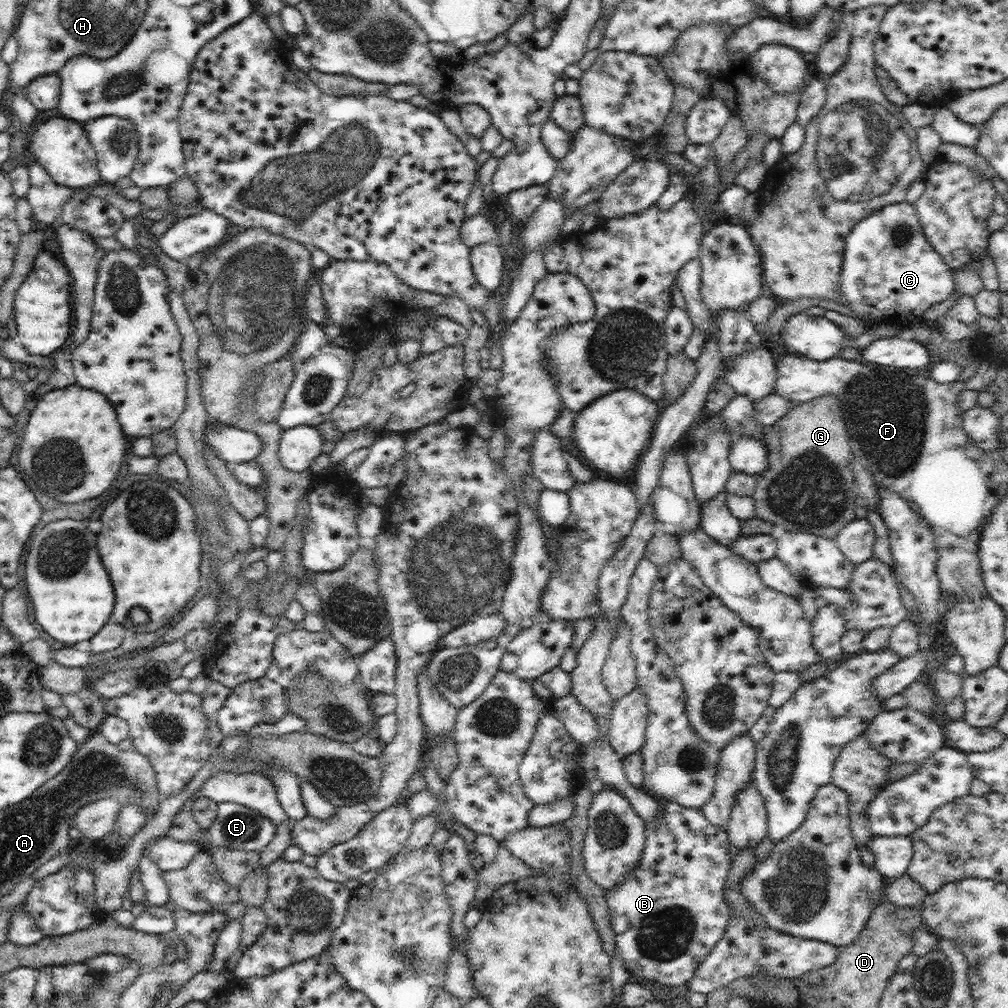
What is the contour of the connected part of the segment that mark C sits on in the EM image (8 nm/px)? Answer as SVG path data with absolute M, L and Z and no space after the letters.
M900 201L883 206L870 216L858 221L845 238L840 295L845 305L864 318L881 319L900 329L922 323L922 317L932 305L946 301L954 293L953 272L940 254L927 241L914 205Z

